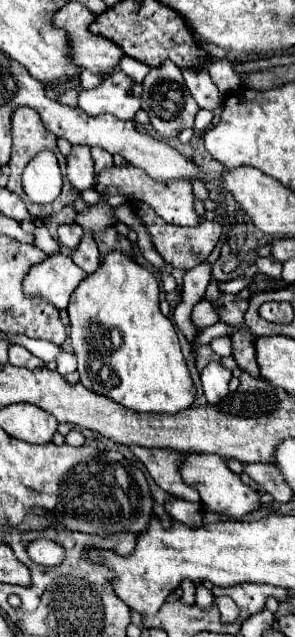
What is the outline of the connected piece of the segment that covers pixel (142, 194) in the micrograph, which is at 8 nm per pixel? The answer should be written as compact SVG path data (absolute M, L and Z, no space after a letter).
M126 164L122 168L116 168L116 166L104 168L104 172L100 172L100 176L98 176L98 182L100 182L100 196L104 196L104 198L118 196L118 194L130 196L130 198L150 204L156 210L156 214L160 214L170 224L176 224L176 226L198 224L198 214L192 204L192 184L188 180L158 182L158 180L152 180L152 176L148 176L144 170L140 170L132 164Z

